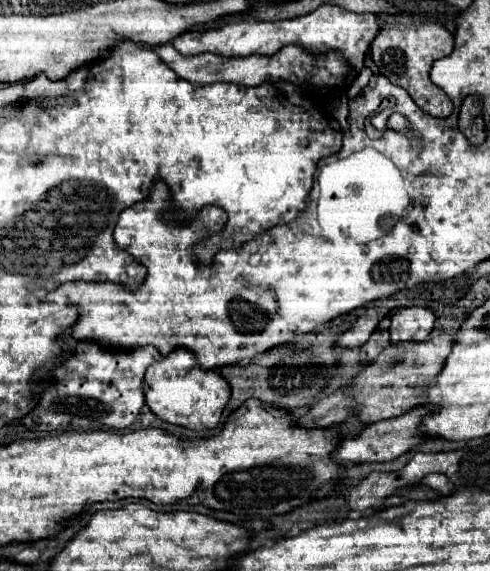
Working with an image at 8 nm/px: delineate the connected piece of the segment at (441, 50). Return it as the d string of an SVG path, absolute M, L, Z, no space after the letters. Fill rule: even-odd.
M436 22L422 24L384 24L378 36L370 46L370 56L378 66L378 72L384 74L392 84L408 90L412 100L428 114L436 118L446 118L452 112L452 102L442 88L430 80L432 62L450 54L454 48L454 36Z

